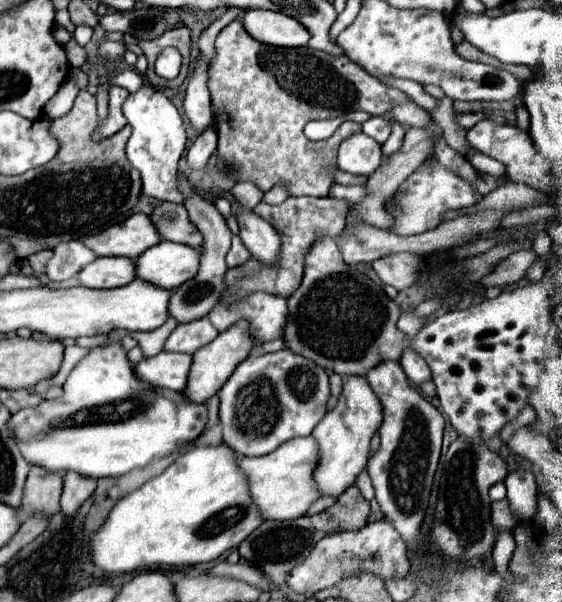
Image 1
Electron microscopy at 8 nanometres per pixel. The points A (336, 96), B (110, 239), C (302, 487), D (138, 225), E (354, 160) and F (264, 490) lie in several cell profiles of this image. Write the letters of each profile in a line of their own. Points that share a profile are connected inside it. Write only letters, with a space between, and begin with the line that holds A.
A
B D
C F
E

